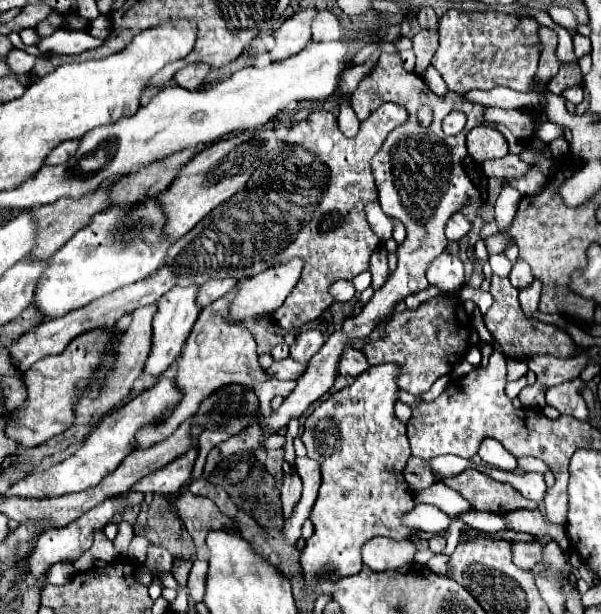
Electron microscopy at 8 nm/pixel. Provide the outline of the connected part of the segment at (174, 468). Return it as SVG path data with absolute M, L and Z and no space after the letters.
M191 449L189 453L185 453L185 457L181 455L177 461L171 461L169 465L165 465L163 469L143 477L141 481L137 481L131 489L141 491L141 493L165 493L165 495L175 495L181 485L189 479L193 463L197 457L197 449Z

